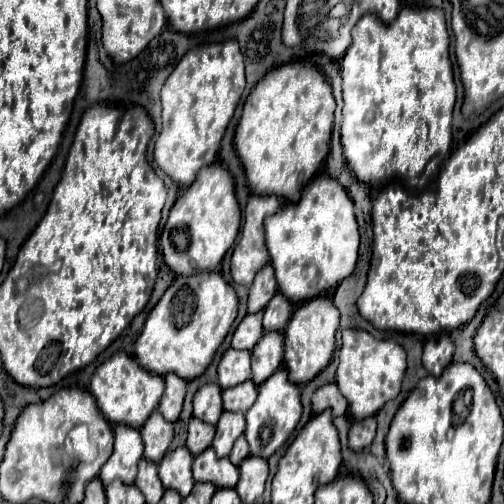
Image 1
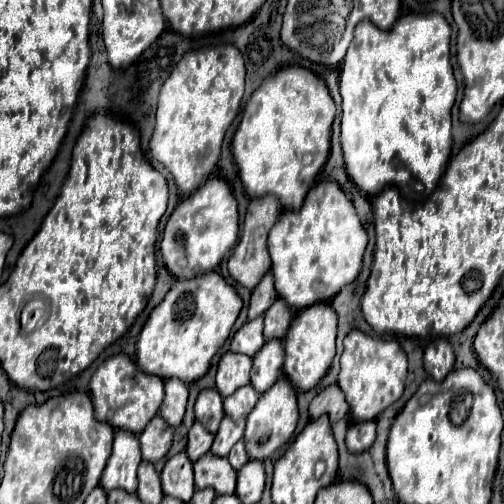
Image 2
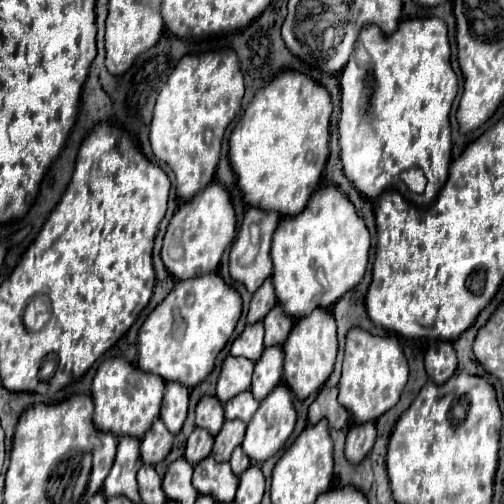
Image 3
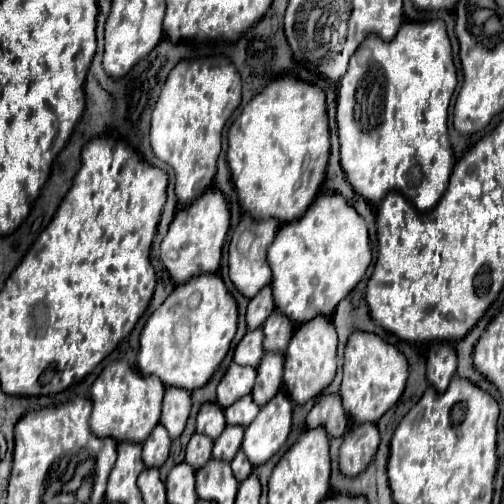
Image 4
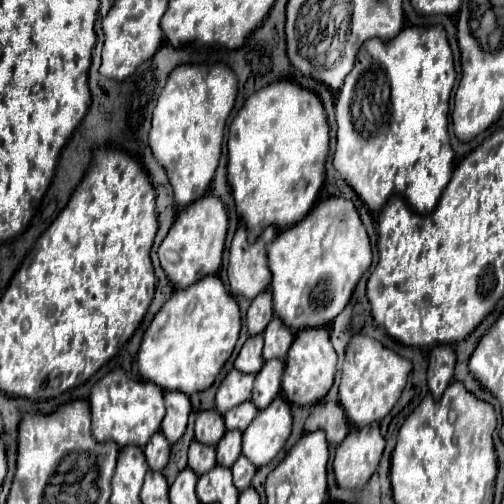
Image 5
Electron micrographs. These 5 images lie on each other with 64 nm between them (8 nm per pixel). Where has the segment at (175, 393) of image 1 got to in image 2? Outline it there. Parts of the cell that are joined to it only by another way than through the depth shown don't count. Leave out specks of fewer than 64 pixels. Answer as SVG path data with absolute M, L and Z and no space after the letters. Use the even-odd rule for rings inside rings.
M178 378L164 380L164 402L160 406L160 416L170 426L178 426L184 418L186 400L188 400L188 384L184 384Z

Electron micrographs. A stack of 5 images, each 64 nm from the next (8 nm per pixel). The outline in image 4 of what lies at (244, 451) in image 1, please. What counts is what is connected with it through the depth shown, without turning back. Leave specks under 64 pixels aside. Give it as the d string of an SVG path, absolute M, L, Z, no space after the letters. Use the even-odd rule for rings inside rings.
M240 450L240 452L234 456L234 460L232 460L232 472L234 472L236 480L242 482L252 470L254 470L254 468L252 468L250 460L248 460L248 458L242 454L242 450Z

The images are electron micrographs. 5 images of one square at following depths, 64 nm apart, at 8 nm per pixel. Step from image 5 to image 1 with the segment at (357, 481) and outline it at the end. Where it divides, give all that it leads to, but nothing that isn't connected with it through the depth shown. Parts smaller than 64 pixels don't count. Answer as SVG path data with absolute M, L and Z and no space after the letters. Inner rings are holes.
M368 416L364 420L354 420L350 424L350 432L348 432L348 446L354 452L360 452L370 446L374 434L376 434L376 418L374 416Z

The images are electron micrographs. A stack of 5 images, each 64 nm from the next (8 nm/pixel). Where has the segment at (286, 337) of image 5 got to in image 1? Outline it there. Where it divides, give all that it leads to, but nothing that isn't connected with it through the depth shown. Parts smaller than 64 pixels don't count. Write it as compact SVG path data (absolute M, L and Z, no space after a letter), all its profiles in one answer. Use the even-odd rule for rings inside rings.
M276 292L274 298L268 302L268 306L264 308L264 330L266 332L270 332L270 330L284 332L290 316L292 316L292 310L294 310L294 304L282 292Z

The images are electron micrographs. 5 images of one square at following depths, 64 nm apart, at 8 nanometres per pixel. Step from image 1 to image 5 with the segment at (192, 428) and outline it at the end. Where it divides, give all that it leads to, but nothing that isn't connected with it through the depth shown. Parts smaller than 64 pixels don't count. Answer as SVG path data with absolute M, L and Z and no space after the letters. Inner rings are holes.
M192 440L190 448L188 448L188 466L200 476L200 474L208 472L208 468L212 468L214 462L216 462L214 446L208 446L208 444L202 444L198 440Z

